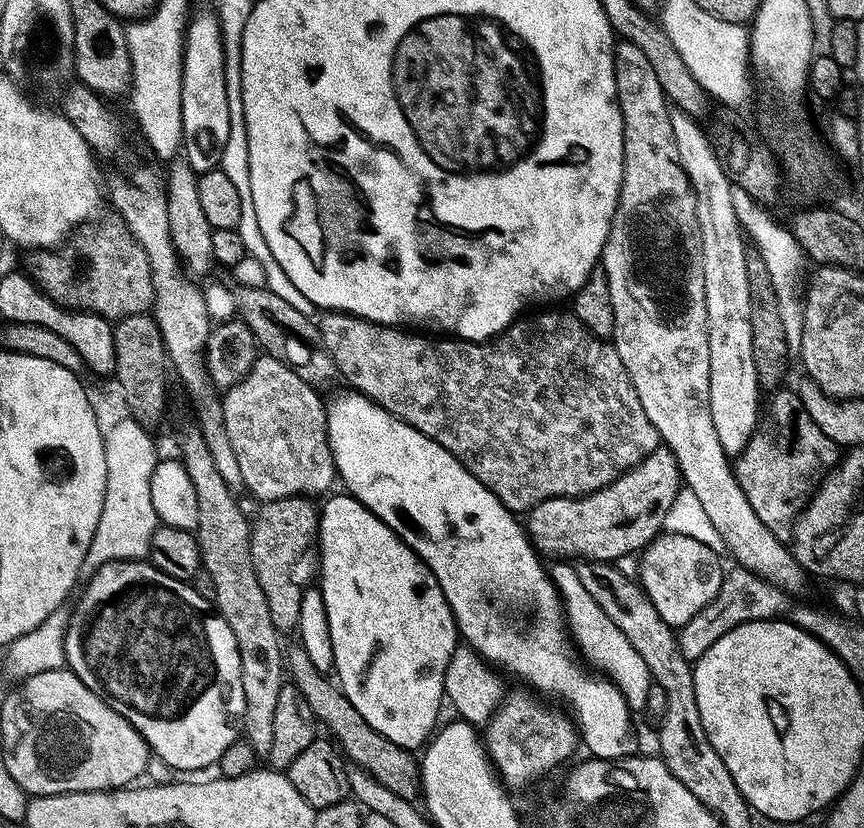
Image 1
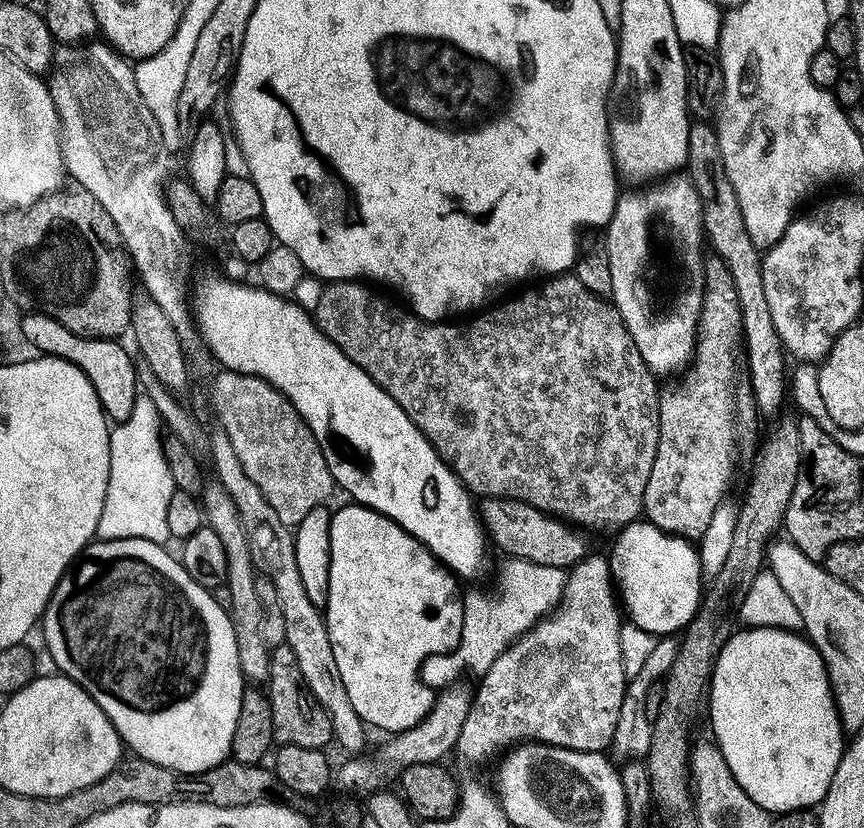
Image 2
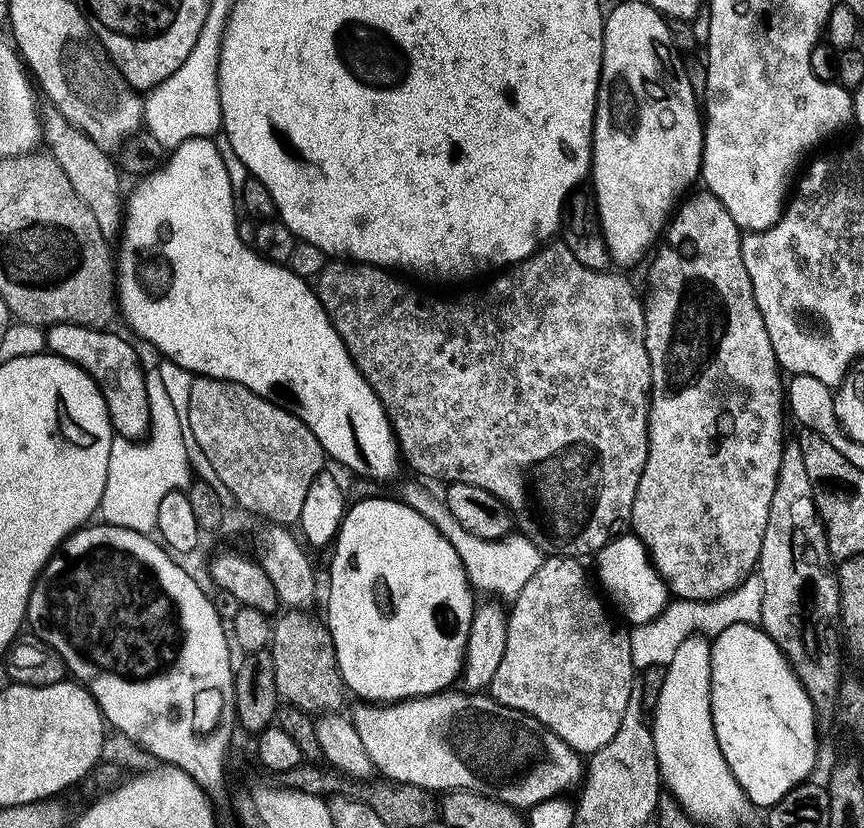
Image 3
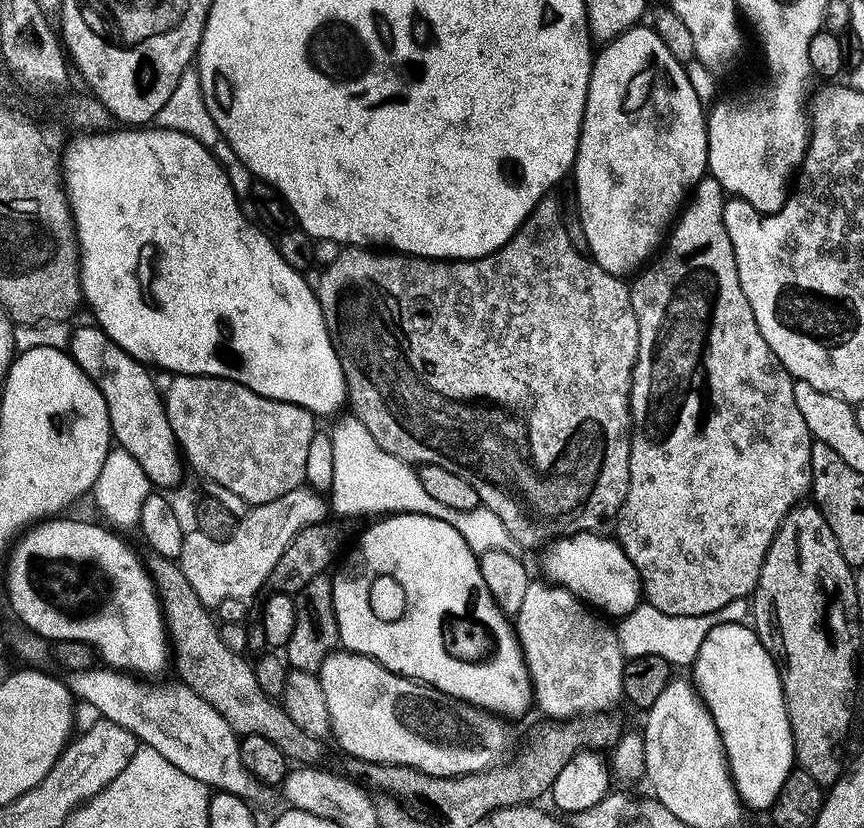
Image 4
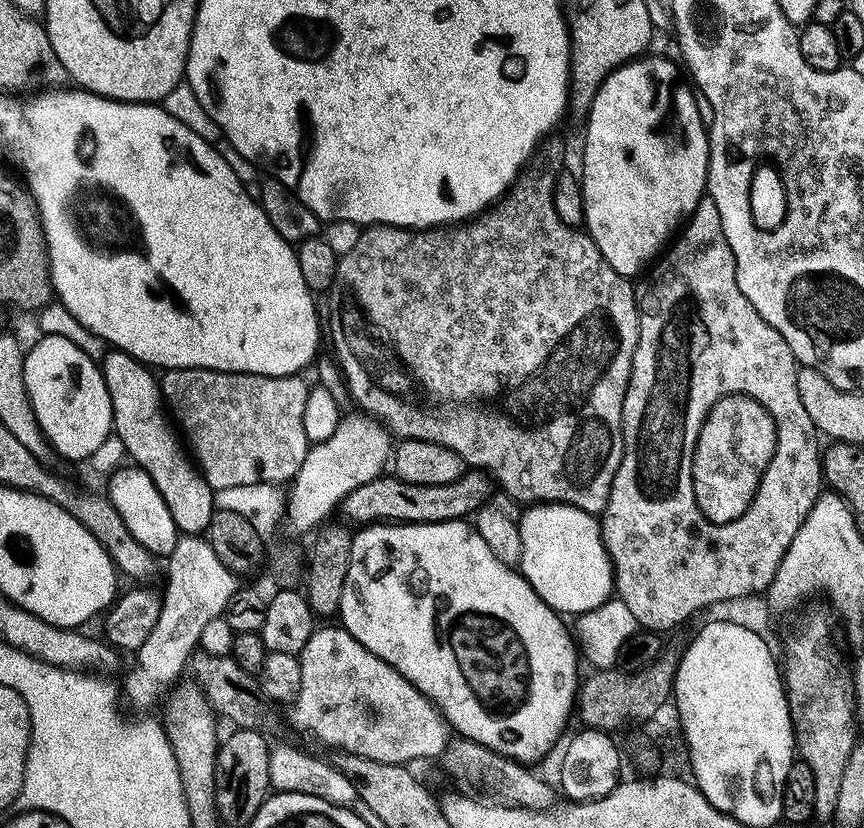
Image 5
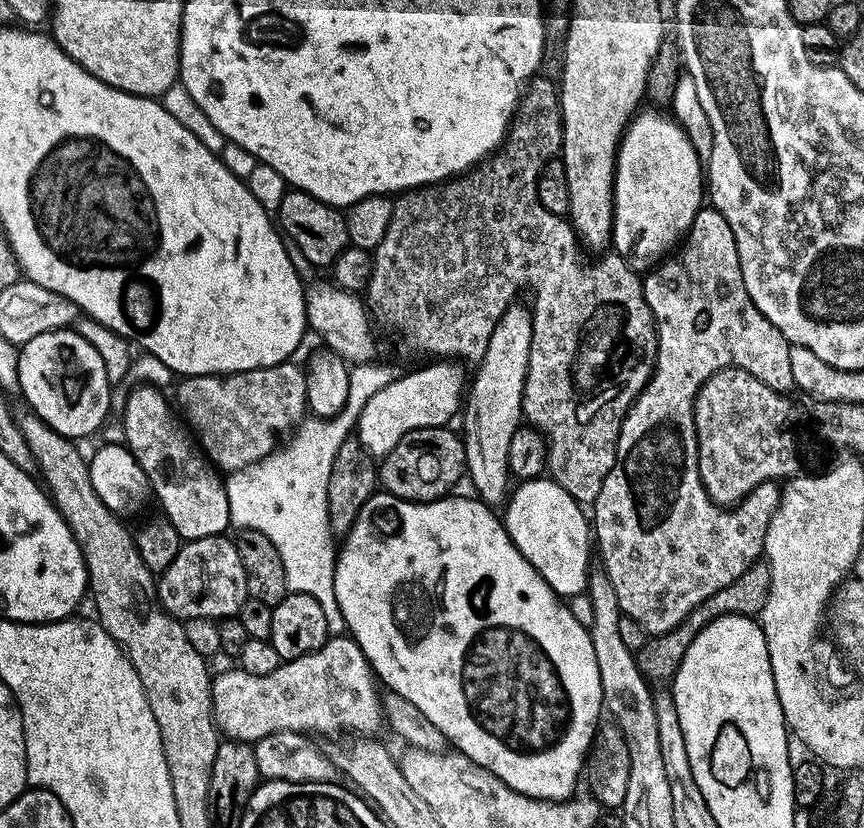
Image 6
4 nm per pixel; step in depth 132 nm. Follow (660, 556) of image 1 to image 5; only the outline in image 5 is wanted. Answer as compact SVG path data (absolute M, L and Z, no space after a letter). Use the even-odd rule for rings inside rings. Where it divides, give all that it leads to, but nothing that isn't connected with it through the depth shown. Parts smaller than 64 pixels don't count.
M533 504L531 506L525 507L523 509L524 517L518 520L519 530L521 534L521 544L522 552L521 558L518 565L518 571L520 575L527 578L530 582L530 586L534 591L542 598L542 602L546 602L555 612L561 614L567 614L567 612L572 612L572 614L579 614L586 611L594 611L596 608L603 608L604 604L610 599L614 592L614 577L612 574L612 563L608 557L608 551L604 545L604 539L600 533L600 521L591 512L583 512L578 510L574 506L569 504Z

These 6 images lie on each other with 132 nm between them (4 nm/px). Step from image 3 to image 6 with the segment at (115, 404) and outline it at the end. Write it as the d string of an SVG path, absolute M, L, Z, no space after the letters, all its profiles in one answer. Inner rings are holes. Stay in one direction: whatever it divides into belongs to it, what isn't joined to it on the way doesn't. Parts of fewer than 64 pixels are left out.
M141 384L129 392L132 393L124 404L122 416L126 426L126 447L147 474L155 499L157 496L164 507L163 515L172 523L174 530L178 530L181 541L227 533L227 528L230 528L228 489L221 473L209 463L203 451L194 443L189 429L174 411L170 400L168 405L161 389Z

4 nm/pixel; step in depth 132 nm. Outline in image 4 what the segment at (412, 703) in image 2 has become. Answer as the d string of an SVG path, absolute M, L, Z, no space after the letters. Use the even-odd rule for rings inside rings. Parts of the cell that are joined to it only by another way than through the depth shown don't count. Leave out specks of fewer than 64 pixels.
M420 513L388 514L377 519L377 524L372 524L360 536L356 549L348 556L348 561L341 566L332 576L332 597L334 598L334 614L338 626L338 640L347 651L357 652L359 656L369 656L377 660L383 668L389 668L391 672L397 672L400 676L407 676L409 680L419 680L420 683L430 688L437 688L439 692L454 697L456 700L464 700L475 708L483 708L505 718L520 716L529 707L533 707L532 680L528 677L528 667L524 661L524 651L520 649L520 640L516 636L516 629L510 623L509 617L501 612L495 600L483 581L482 570L477 553L472 547L450 526L450 522L439 521L438 518L426 517Z

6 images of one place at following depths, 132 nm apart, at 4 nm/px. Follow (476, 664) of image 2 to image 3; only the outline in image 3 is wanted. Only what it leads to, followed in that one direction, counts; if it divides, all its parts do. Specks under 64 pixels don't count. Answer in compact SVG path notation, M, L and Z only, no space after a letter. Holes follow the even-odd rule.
M418 484L406 485L402 499L404 503L410 505L412 509L418 510L424 518L430 521L450 542L450 546L454 546L454 550L458 550L458 558L462 558L462 566L468 575L468 583L472 585L473 589L480 591L481 588L482 591L493 592L496 596L515 598L522 590L522 586L526 586L526 582L530 582L534 570L538 570L542 553L534 542L528 540L527 536L509 534L500 540L483 540L474 534L469 534L467 530L462 530L462 526L458 526L458 522L455 521L441 499L437 497L435 499Z

